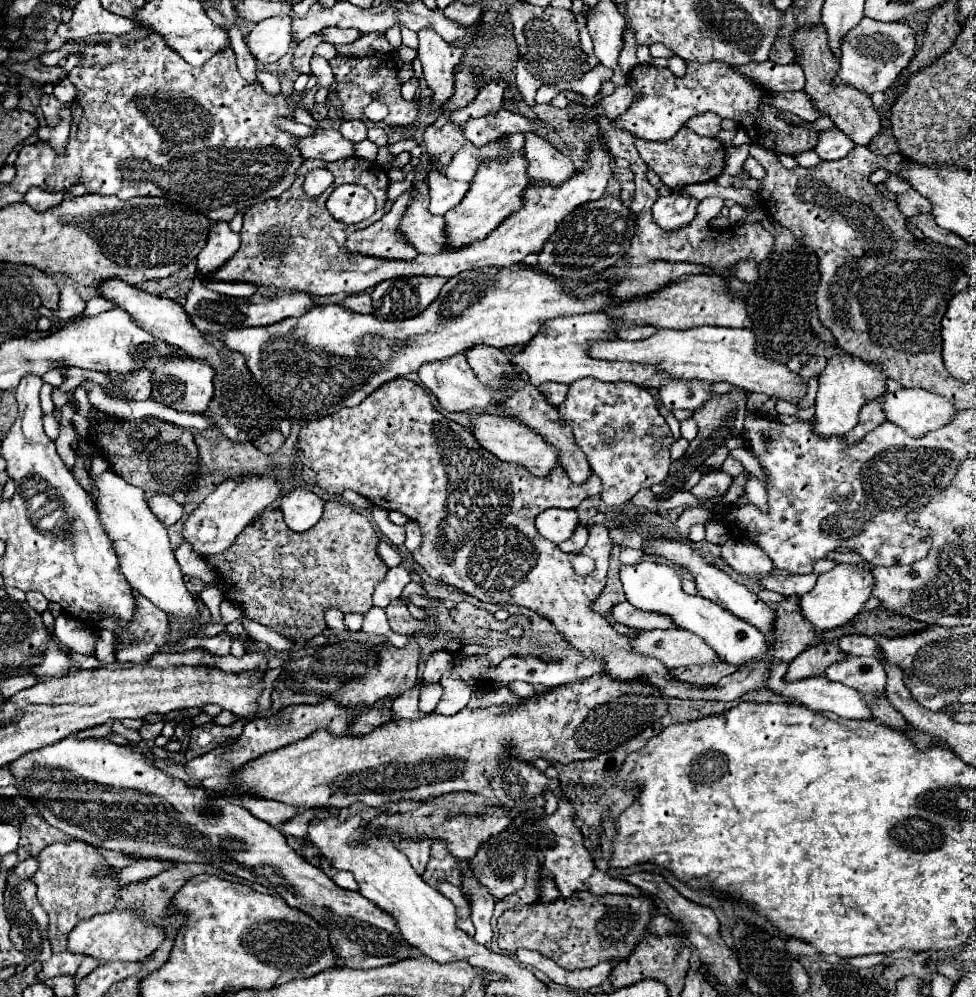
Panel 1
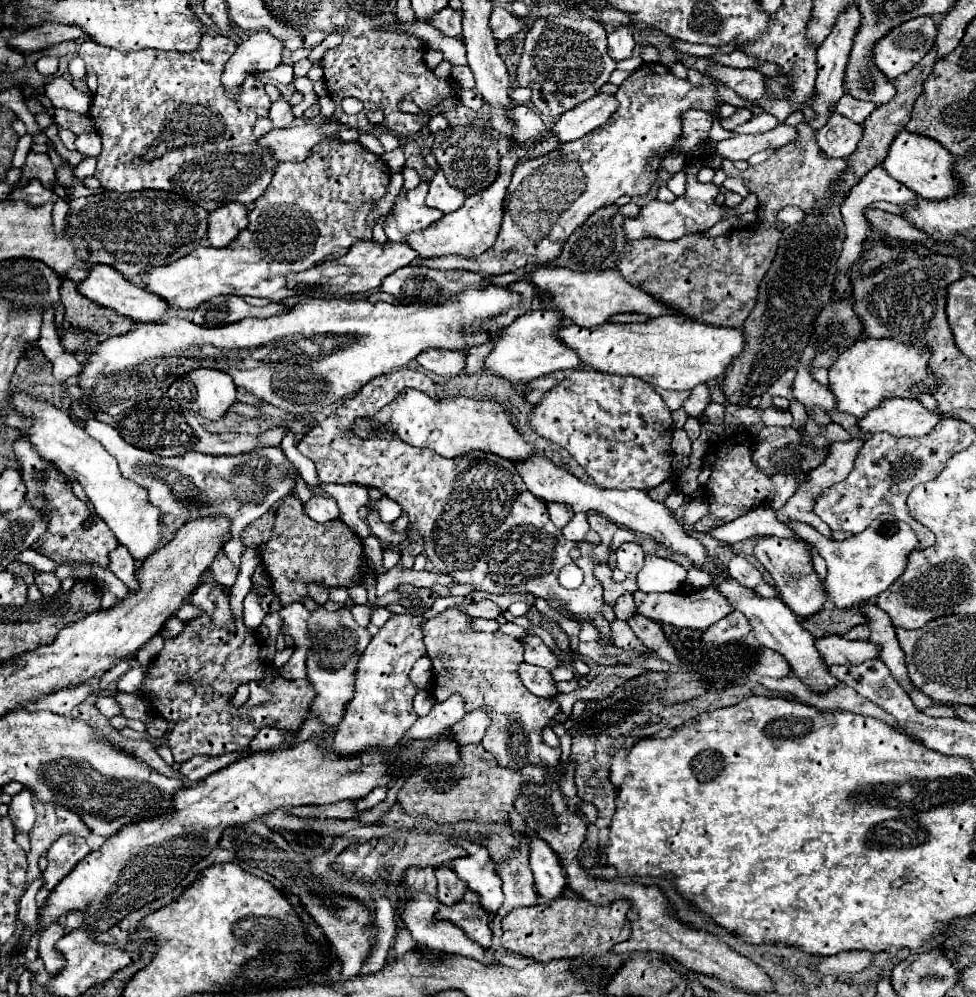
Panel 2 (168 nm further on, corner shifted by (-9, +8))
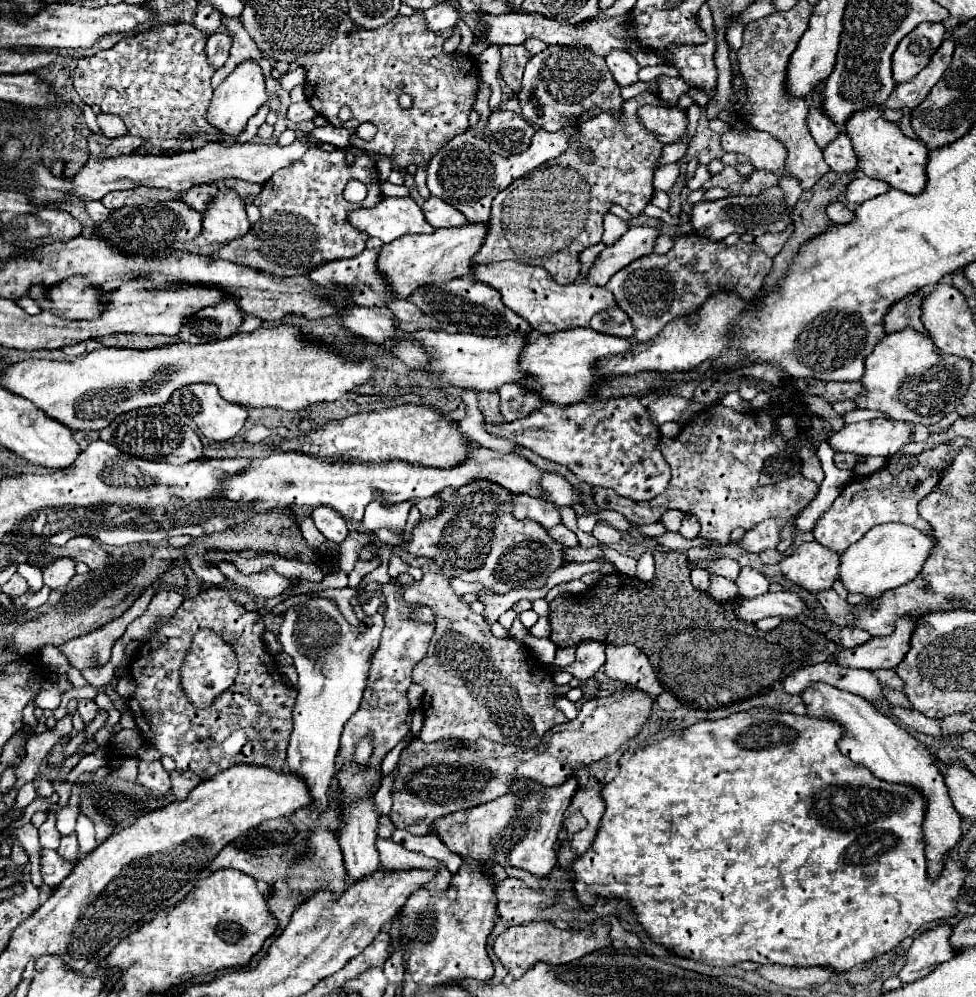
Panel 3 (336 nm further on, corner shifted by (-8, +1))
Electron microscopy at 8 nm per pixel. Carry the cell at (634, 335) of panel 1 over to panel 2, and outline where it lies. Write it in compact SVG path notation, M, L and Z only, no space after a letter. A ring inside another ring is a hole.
M618 314L614 316L612 322L620 322L620 324L642 324L642 322L648 322L650 318L648 316L642 316L642 314Z

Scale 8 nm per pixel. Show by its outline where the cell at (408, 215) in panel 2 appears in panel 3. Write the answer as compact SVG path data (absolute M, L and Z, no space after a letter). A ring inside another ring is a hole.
M385 197L371 209L351 211L347 221L369 237L379 237L383 243L391 243L403 235L435 231L411 197Z

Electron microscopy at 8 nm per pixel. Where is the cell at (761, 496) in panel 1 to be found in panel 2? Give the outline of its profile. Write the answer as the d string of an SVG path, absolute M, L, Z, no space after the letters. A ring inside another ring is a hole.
M890 514L878 516L864 532L854 534L852 538L848 538L844 542L828 540L818 530L814 530L812 526L798 522L798 520L788 520L788 528L792 528L798 536L808 540L810 544L814 544L818 548L820 556L826 560L828 574L824 580L824 592L826 592L826 598L838 610L854 608L860 602L884 592L904 572L908 554L918 544L912 528L906 522L902 522Z

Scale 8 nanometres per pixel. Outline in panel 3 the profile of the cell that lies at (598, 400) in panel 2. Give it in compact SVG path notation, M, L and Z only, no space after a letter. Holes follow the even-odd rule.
M611 397L611 399L595 399L593 403L581 401L575 405L557 407L553 403L545 403L539 411L535 411L531 417L517 419L513 423L501 423L501 425L487 425L485 429L501 439L513 441L525 449L531 449L533 453L555 461L559 465L569 467L583 483L587 485L599 485L609 487L617 491L621 497L633 499L633 501L649 501L657 495L661 495L667 489L667 483L671 479L669 465L665 463L661 451L659 451L659 427L651 423L647 409L641 405L637 397Z

